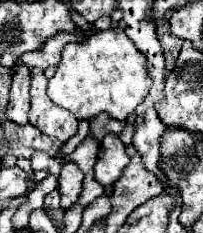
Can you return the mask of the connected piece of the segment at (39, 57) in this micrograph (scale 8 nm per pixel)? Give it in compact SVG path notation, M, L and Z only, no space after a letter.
M77 30L75 34L57 34L55 38L47 40L47 46L43 46L43 50L31 52L31 54L23 54L23 58L19 58L19 64L27 66L29 70L33 68L49 68L49 66L57 66L61 60L61 50L67 42L73 42L77 38L85 36L81 30Z

